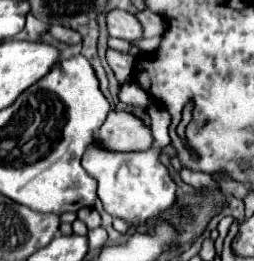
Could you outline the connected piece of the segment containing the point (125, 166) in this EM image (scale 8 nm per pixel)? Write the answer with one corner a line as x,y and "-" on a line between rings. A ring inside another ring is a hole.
154,103
148,110
153,144
146,152
112,152
100,144
90,144
82,156
84,170
98,180
98,196
104,204
104,210
126,222
138,224
146,218
156,218
162,210
170,208
176,200
176,184
168,174
168,168
160,164
160,152
171,143
169,125
171,116
159,103

